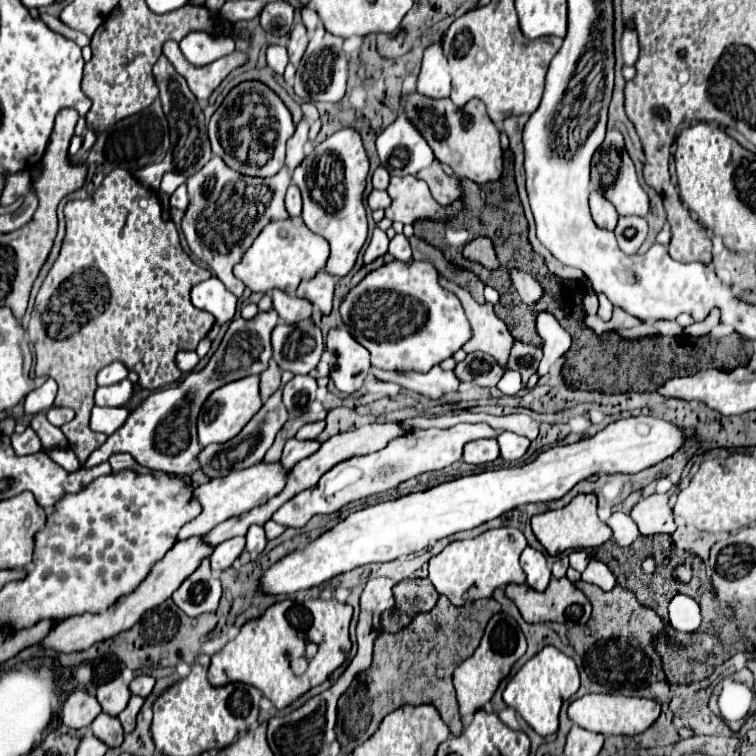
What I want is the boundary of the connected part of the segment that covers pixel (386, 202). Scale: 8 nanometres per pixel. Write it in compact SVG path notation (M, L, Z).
M372 190L372 194L368 196L368 206L370 210L378 210L378 208L386 208L390 206L390 196L388 192L380 192L380 190Z

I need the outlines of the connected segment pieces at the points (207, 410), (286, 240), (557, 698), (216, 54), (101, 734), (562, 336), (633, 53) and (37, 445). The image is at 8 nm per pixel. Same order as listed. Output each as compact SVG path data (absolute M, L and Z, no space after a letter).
M246 376L240 380L234 380L230 384L224 384L222 388L214 390L206 404L202 406L202 412L198 416L198 440L200 446L208 444L224 444L226 440L232 440L238 436L238 432L246 426L246 422L252 420L252 416L262 408L262 398L258 392L258 376Z
M286 218L268 224L254 244L244 254L242 262L236 264L234 274L252 290L252 292L270 292L270 290L284 290L288 294L296 294L296 288L302 280L310 280L316 276L318 270L324 268L328 260L330 246L322 236L310 232L302 218Z
M546 646L534 658L530 658L504 690L504 702L514 708L540 736L554 734L558 730L558 714L564 700L572 698L580 688L580 672L572 658L562 654L556 646Z
M190 32L182 42L180 50L186 60L194 66L204 66L214 62L230 52L234 52L234 40L226 34L208 34L208 32Z
M100 714L94 722L92 722L92 732L98 740L102 740L108 748L118 748L124 740L124 732L122 732L122 724L118 718L108 716L108 714Z
M546 312L538 314L536 328L538 328L538 334L544 340L544 346L542 346L544 358L542 358L540 368L538 368L538 376L542 378L550 372L552 364L570 348L572 336L558 324L558 320L552 314L546 314Z
M626 28L624 38L622 38L622 52L624 52L624 62L626 66L634 66L640 56L640 46L638 46L638 34L636 30Z
M26 428L24 434L12 434L12 448L18 456L36 454L42 450L42 442L32 428Z

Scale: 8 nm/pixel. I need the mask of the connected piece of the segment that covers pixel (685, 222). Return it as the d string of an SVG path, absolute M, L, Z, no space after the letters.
M664 202L668 222L672 226L672 240L668 252L678 262L712 262L712 240L706 230L690 218L682 202Z

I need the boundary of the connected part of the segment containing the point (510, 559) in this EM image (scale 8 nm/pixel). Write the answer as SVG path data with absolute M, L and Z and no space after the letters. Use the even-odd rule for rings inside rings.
M504 526L486 530L472 540L456 540L448 544L438 556L432 556L428 578L438 594L446 596L454 606L464 606L480 598L490 598L498 586L526 582L526 574L522 572L522 566L518 562L526 546L526 536L518 528Z

